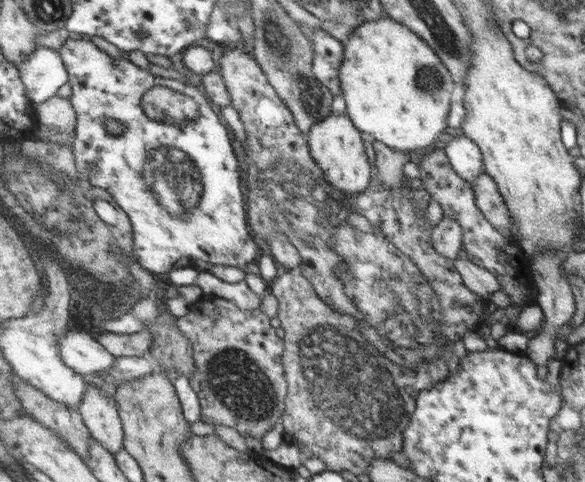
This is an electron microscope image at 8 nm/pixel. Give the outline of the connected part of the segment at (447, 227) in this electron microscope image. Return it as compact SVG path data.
M444 214L432 230L432 245L439 254L454 261L464 248L463 235L463 227L457 220Z

